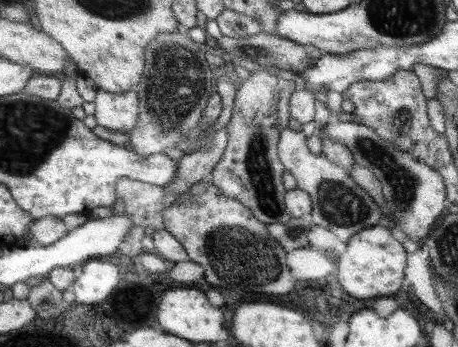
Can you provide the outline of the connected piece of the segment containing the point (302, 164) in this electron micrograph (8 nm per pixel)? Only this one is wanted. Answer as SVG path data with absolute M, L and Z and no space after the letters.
M285 127L278 140L278 156L286 170L294 177L296 187L307 192L312 202L312 211L309 214L310 224L322 226L334 233L340 240L348 240L350 236L379 224L382 210L374 204L369 193L364 192L348 173L339 166L332 164L324 155L314 155L309 151L307 137L300 131Z

